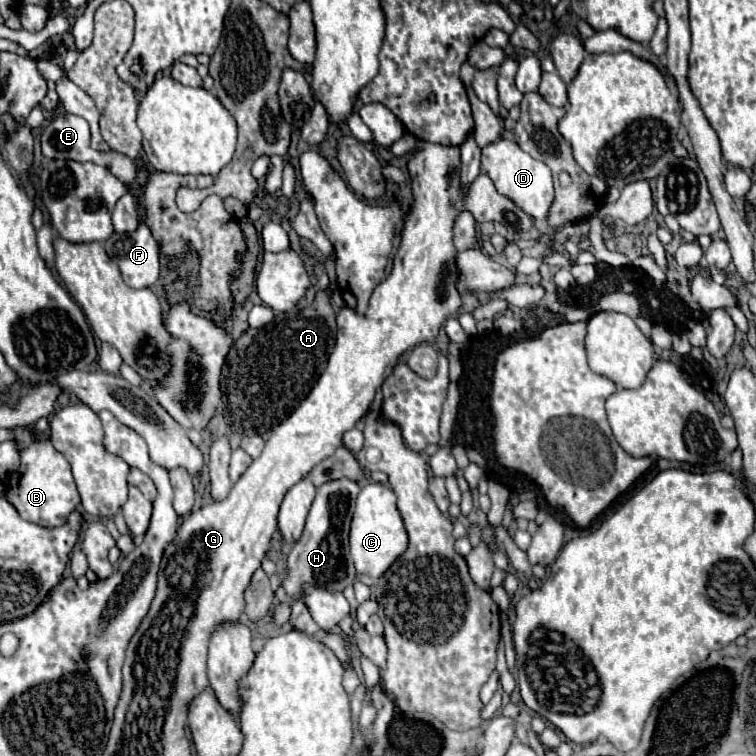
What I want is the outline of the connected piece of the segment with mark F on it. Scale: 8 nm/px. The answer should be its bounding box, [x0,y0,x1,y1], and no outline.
[105,224,159,288]

